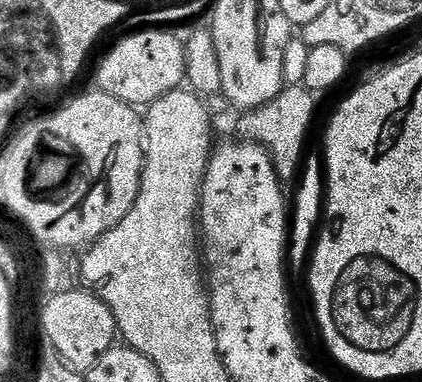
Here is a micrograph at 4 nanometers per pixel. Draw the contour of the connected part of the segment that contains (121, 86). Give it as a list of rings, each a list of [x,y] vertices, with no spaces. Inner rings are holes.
[[[148,29],[145,33],[132,33],[129,37],[122,38],[101,59],[94,84],[107,90],[107,95],[122,103],[133,107],[147,107],[162,99],[162,95],[181,88],[186,81],[185,71],[184,41],[164,29]]]

